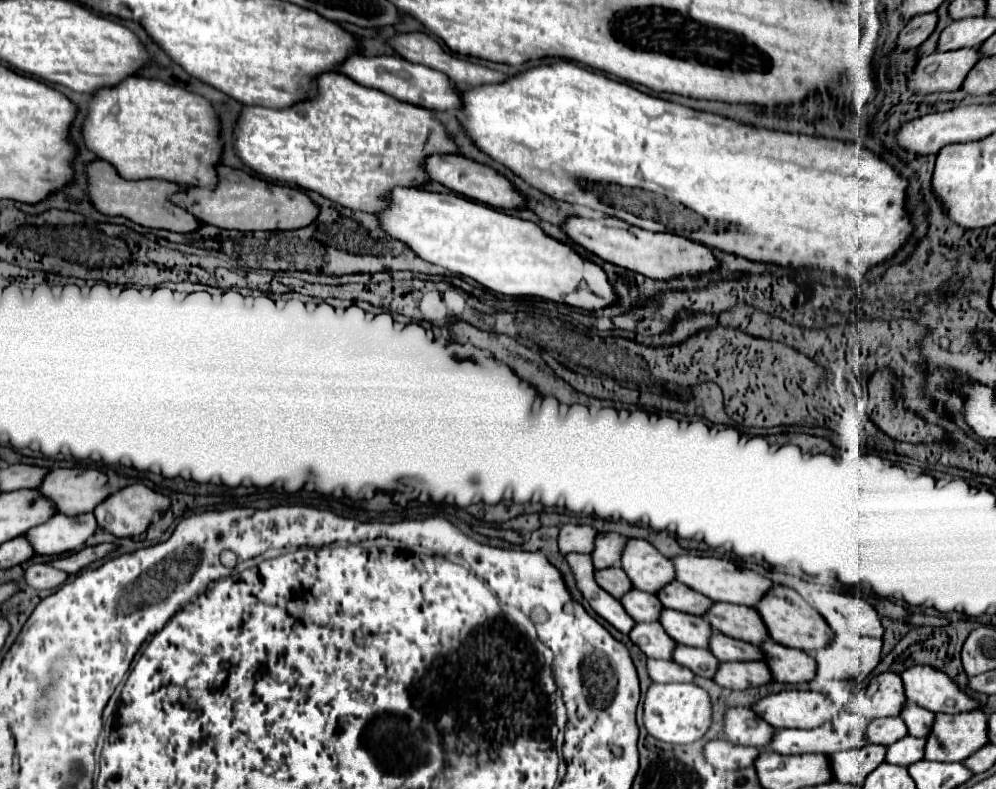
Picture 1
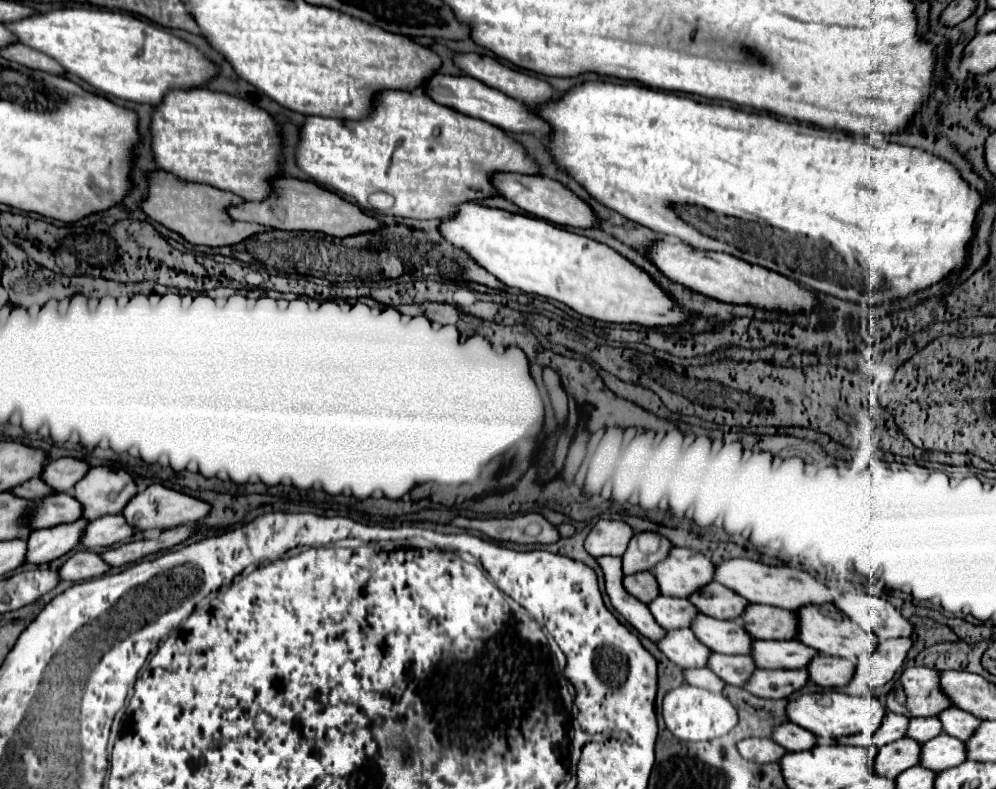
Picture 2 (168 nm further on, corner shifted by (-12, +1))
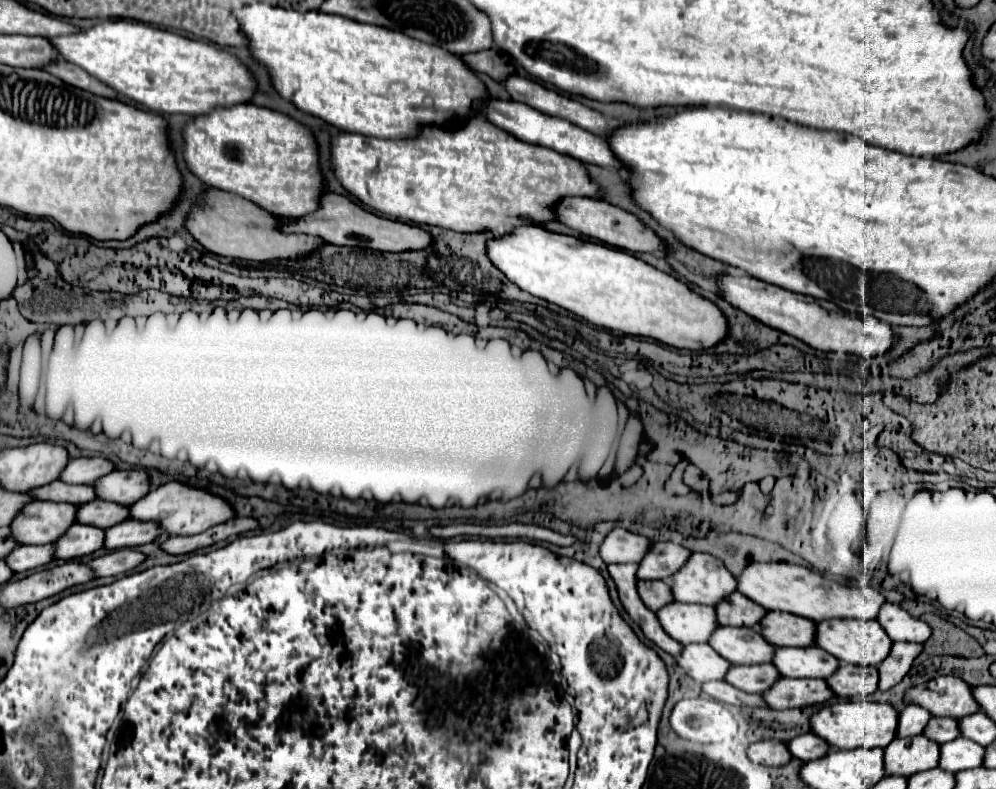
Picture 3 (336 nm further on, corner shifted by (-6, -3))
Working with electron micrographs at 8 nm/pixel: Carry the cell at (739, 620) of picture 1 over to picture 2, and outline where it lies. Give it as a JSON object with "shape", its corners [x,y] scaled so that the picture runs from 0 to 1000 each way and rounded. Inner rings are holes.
{"shape":[[[751,766],[751,773],[745,776],[745,791],[747,798],[751,798],[751,804],[757,811],[795,811],[799,809],[799,776],[795,773],[785,773],[779,768],[765,768],[765,766]]]}

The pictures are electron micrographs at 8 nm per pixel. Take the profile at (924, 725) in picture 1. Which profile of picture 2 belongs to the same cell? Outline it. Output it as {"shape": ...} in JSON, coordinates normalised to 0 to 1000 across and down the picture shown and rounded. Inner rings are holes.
{"shape":[[[950,897],[950,902],[944,902],[942,913],[946,915],[946,923],[950,930],[962,935],[962,938],[970,938],[972,933],[976,933],[976,928],[982,923],[984,913],[964,897]]]}

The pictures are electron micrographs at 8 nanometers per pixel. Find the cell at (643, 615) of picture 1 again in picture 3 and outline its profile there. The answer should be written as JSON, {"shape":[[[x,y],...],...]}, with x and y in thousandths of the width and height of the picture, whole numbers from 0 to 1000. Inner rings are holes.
{"shape":[[[677,763],[661,776],[665,796],[683,816],[709,816],[721,796],[717,768]]]}

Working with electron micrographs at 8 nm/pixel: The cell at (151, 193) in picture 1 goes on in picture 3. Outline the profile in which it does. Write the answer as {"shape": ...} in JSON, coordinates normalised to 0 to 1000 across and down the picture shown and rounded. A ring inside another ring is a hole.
{"shape":[[[213,238],[205,246],[205,261],[195,264],[187,289],[189,294],[211,319],[241,330],[257,330],[257,332],[269,332],[269,330],[303,330],[317,319],[321,312],[329,309],[319,302],[311,302],[305,297],[287,297],[281,289],[297,281],[295,276],[279,276],[273,269],[265,269],[265,264],[259,264],[259,259],[239,248],[231,246],[219,238]]]}

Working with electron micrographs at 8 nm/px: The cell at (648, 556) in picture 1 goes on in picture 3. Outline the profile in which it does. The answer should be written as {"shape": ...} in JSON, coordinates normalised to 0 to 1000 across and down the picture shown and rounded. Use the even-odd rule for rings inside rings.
{"shape":[[[695,702],[689,717],[675,730],[675,753],[681,763],[701,763],[717,768],[721,760],[727,760],[733,750],[739,750],[739,733],[731,725],[731,720],[725,715],[725,710],[717,707],[715,702]]]}

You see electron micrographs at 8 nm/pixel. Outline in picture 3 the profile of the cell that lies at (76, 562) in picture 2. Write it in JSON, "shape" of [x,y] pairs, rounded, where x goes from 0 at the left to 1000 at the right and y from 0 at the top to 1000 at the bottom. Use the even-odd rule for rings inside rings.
{"shape":[[[122,695],[116,700],[110,700],[106,705],[88,710],[86,715],[96,725],[96,730],[118,730],[124,725],[135,722],[139,715],[143,715],[147,710],[147,702],[133,697],[133,695]]]}

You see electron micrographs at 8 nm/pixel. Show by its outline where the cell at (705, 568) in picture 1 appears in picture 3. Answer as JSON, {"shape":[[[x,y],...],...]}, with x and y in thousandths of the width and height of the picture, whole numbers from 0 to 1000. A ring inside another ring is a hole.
{"shape":[[[753,715],[741,733],[741,750],[767,768],[769,773],[793,776],[811,786],[833,786],[833,783],[861,783],[861,786],[880,786],[882,771],[890,758],[878,745],[859,745],[845,743],[837,735],[827,733],[821,725],[815,725],[799,715]]]}

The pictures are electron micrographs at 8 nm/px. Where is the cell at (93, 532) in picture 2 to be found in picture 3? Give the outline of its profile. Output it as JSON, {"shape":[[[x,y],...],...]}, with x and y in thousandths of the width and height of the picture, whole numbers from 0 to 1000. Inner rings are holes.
{"shape":[[[124,659],[112,669],[106,672],[106,695],[131,695],[131,692],[143,692],[149,687],[155,687],[163,677],[163,669],[155,664],[155,659],[143,662],[143,659]]]}

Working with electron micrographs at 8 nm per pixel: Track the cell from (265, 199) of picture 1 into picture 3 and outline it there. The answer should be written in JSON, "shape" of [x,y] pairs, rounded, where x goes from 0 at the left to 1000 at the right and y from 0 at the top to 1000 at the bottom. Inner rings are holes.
{"shape":[[[333,243],[323,248],[321,264],[317,269],[301,276],[297,284],[291,284],[287,289],[287,294],[319,299],[319,302],[325,302],[327,307],[339,309],[339,312],[359,312],[359,314],[371,314],[371,317],[384,317],[384,319],[410,319],[410,317],[428,314],[428,309],[432,309],[432,297],[428,292],[424,292],[422,286],[378,274],[378,271],[361,264],[351,251],[339,248]]]}

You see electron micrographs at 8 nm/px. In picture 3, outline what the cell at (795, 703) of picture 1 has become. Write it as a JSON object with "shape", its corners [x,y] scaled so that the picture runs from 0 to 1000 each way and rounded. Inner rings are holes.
{"shape":[[[873,887],[839,890],[819,902],[813,918],[815,918],[815,928],[825,933],[837,951],[890,948],[900,935],[902,900],[896,892],[884,892],[884,890],[873,890]]]}

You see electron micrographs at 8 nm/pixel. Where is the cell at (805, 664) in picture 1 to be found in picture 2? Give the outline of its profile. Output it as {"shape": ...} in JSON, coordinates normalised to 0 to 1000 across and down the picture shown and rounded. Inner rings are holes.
{"shape":[[[819,829],[811,839],[809,849],[811,849],[813,864],[833,872],[833,869],[849,869],[857,854],[857,842],[847,834]]]}

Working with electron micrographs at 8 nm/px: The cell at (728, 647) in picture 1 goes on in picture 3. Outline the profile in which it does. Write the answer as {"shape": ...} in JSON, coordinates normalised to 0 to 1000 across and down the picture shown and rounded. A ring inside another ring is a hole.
{"shape":[[[809,819],[809,821],[781,821],[777,831],[777,844],[791,859],[831,859],[843,844],[843,837],[833,831],[833,826]]]}

